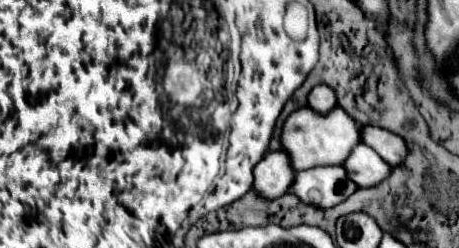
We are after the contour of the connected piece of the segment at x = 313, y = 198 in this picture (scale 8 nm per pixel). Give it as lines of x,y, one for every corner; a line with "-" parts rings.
326,165
314,167
306,171
298,171
294,175
294,193
314,205
314,207
334,207
348,199
358,185
348,179
348,173
342,165

